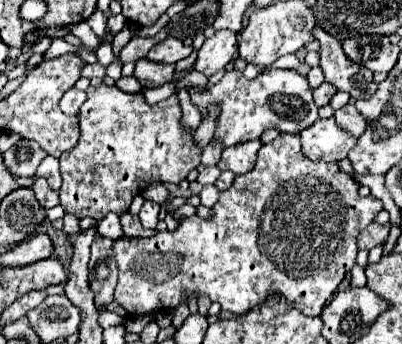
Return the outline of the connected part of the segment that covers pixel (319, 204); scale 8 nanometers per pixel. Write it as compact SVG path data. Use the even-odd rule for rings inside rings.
M280 134L278 138L274 138L270 144L264 144L258 152L258 160L256 166L242 176L236 176L232 182L232 188L226 192L220 192L218 202L212 206L212 216L210 218L200 218L200 216L190 216L184 218L182 224L170 232L170 230L160 230L150 238L118 238L112 244L112 252L114 252L114 260L118 264L118 284L116 284L116 292L114 292L114 300L126 308L128 314L134 316L142 316L148 312L160 312L160 310L176 310L182 302L188 304L190 296L198 298L200 294L206 294L212 302L218 302L222 306L222 310L234 312L234 314L242 314L246 310L250 310L256 304L262 304L270 292L280 292L286 300L290 300L302 314L306 316L320 316L322 308L330 302L332 294L336 292L336 288L340 286L340 282L344 280L346 272L356 264L356 238L360 234L360 230L364 230L374 216L382 210L382 202L374 196L360 196L358 194L358 184L344 174L336 162L312 162L308 160L302 150L300 150L300 140L296 134Z

